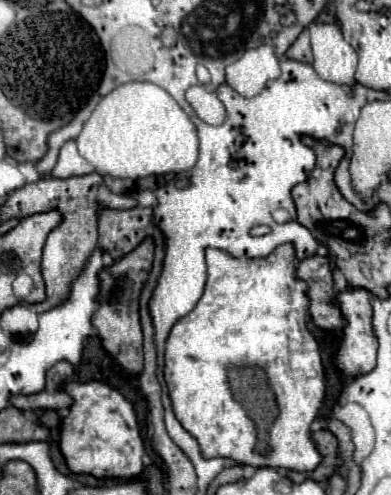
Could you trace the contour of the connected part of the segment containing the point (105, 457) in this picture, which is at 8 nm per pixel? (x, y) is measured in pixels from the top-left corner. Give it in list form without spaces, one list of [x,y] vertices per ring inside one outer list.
[[[70,382],[62,386],[74,400],[70,414],[62,422],[60,434],[60,450],[66,458],[66,464],[76,474],[92,474],[96,478],[134,478],[142,472],[142,456],[144,456],[144,440],[140,436],[138,418],[134,406],[114,388],[104,382]]]

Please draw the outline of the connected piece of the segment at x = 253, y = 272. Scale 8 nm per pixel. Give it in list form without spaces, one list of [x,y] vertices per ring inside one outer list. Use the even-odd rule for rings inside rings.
[[[282,244],[266,258],[236,258],[224,250],[208,248],[206,266],[208,282],[202,298],[190,314],[174,324],[166,344],[164,378],[176,418],[186,430],[190,430],[190,434],[194,434],[194,438],[198,438],[204,458],[222,456],[254,468],[272,466],[298,472],[314,470],[322,462],[322,454],[310,436],[310,424],[318,416],[326,384],[318,342],[306,328],[310,306],[306,292],[308,286],[304,280],[296,278],[298,258],[294,246]],[[230,362],[264,364],[266,374],[270,374],[270,382],[274,382],[274,390],[278,390],[278,406],[282,406],[282,414],[278,416],[278,422],[274,422],[274,430],[270,430],[270,446],[274,446],[274,454],[270,454],[270,458],[258,458],[258,454],[254,454],[254,430],[250,430],[250,422],[246,422],[242,406],[234,406],[234,398],[230,398],[230,390],[226,390],[226,366],[230,366]]]

